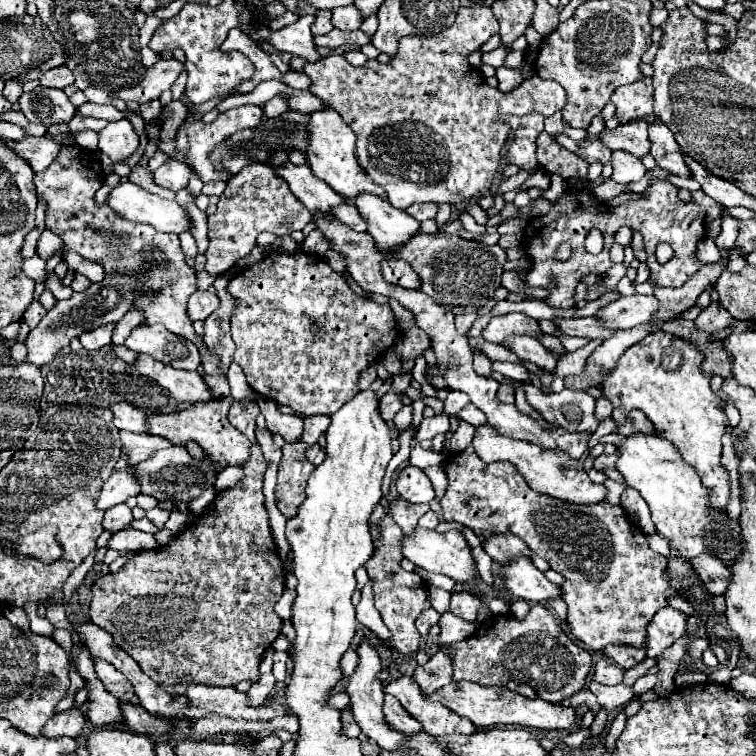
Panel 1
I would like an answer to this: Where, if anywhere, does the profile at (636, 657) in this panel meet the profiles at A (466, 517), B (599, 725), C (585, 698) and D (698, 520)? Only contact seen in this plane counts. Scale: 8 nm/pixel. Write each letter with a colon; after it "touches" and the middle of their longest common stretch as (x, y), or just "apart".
A: touches (622, 645)
B: apart
C: apart
D: apart

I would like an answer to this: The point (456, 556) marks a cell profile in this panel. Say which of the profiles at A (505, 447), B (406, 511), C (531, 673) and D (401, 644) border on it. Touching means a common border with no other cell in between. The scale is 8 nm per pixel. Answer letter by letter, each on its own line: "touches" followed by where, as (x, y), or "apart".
A: apart
B: touches (412, 530)
C: apart
D: touches (400, 546)

